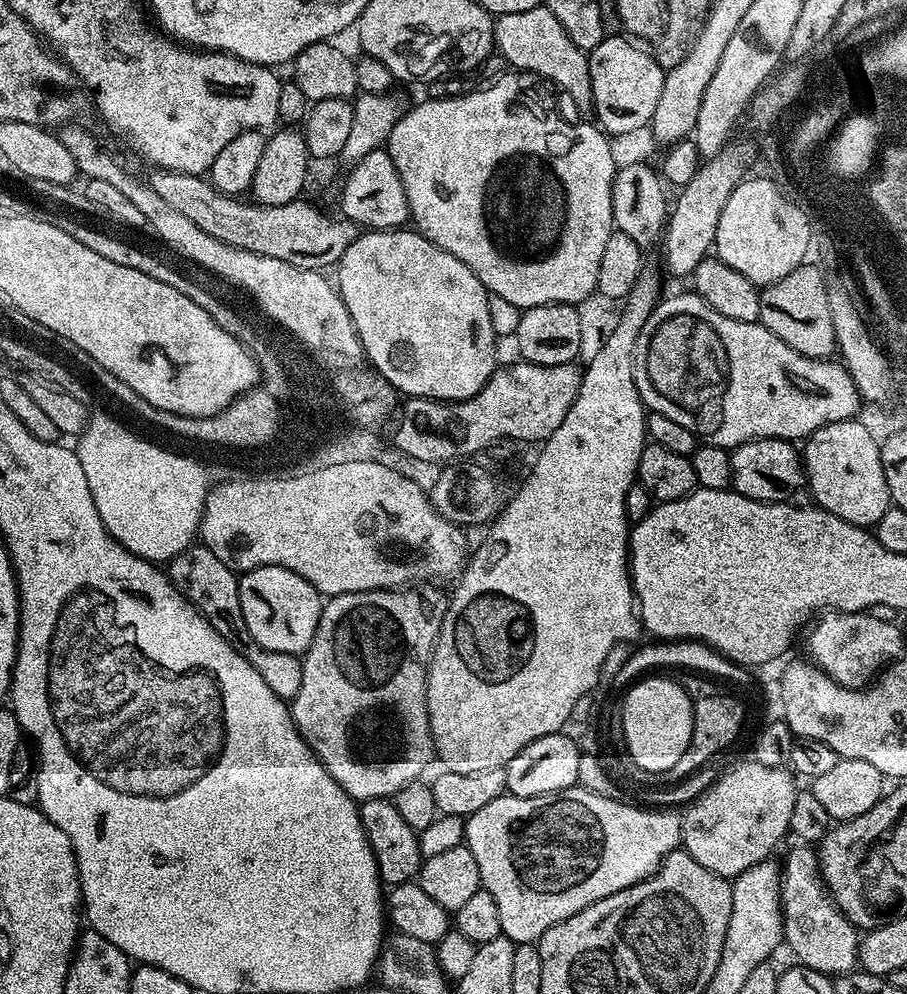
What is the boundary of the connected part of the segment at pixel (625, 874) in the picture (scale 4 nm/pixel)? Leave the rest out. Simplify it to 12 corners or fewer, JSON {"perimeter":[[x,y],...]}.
{"perimeter":[[577,786],[505,794],[464,844],[530,944],[648,879],[672,810]]}

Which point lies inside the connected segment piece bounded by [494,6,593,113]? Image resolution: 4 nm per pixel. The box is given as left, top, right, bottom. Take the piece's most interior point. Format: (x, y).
(533, 41)

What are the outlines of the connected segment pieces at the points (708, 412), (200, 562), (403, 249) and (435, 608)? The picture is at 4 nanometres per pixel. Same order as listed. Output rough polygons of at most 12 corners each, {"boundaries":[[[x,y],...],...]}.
{"boundaries":[[[661,299],[636,343],[648,412],[729,450],[862,407],[839,362]],[[209,548],[166,571],[222,638],[250,641],[240,581]],[[407,227],[334,283],[379,379],[463,402],[498,367],[490,294]],[[436,586],[324,600],[290,702],[352,799],[433,763]]]}

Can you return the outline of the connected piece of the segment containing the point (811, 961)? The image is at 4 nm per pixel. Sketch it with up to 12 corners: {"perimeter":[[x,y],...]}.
{"perimeter":[[798,844],[782,862],[784,942],[803,967],[844,975],[859,931]]}

